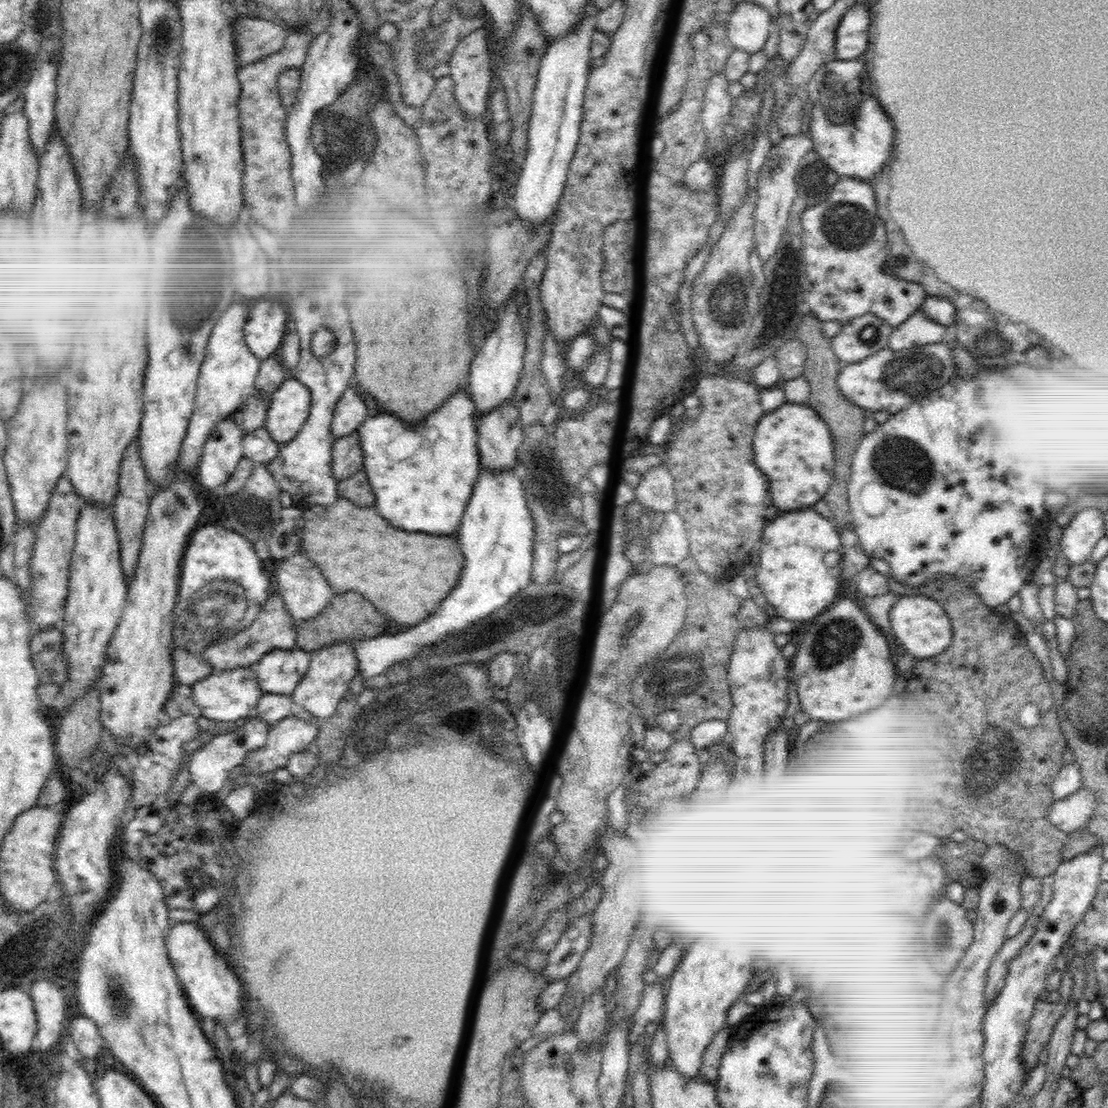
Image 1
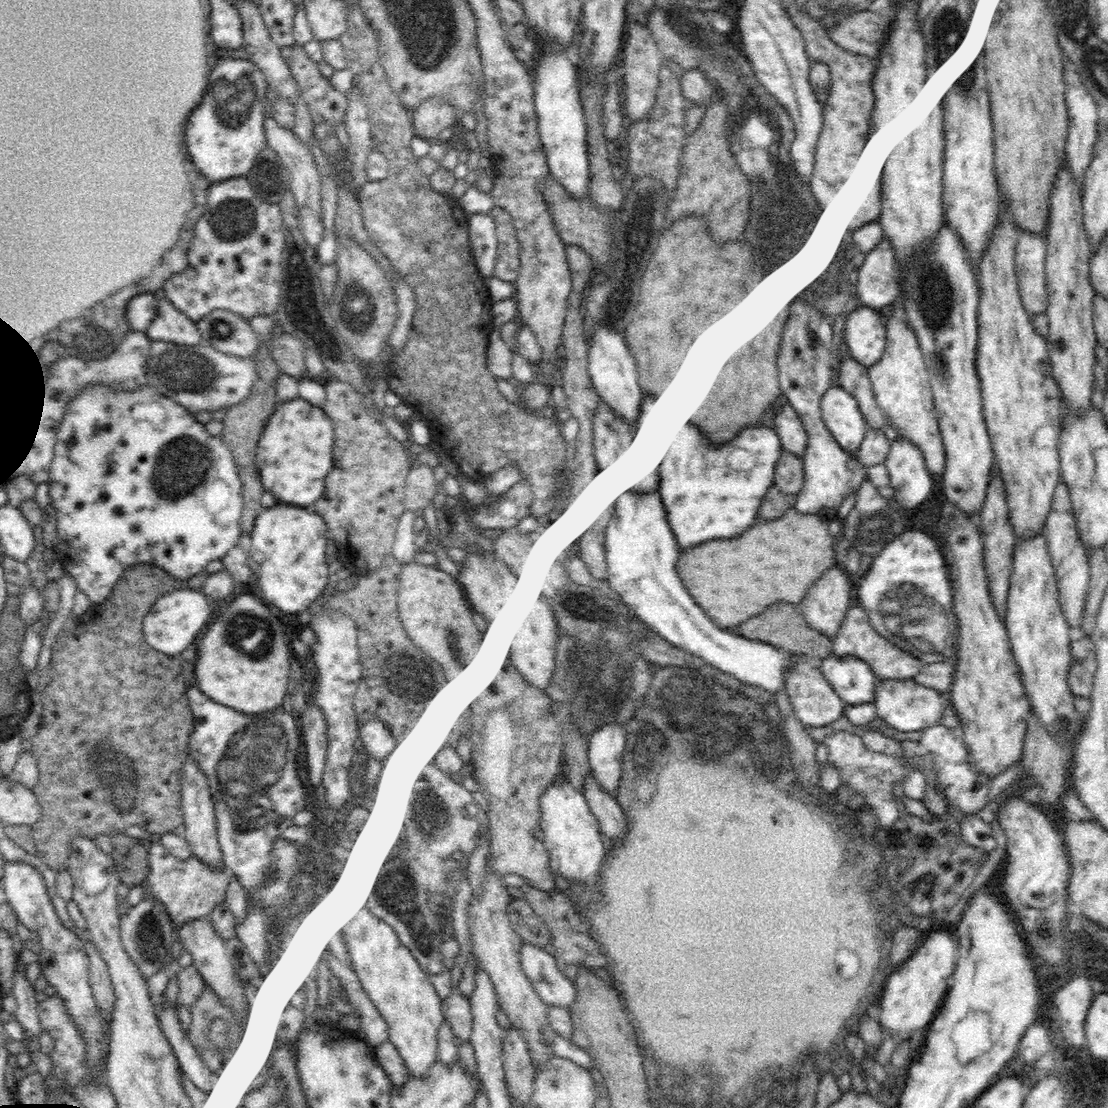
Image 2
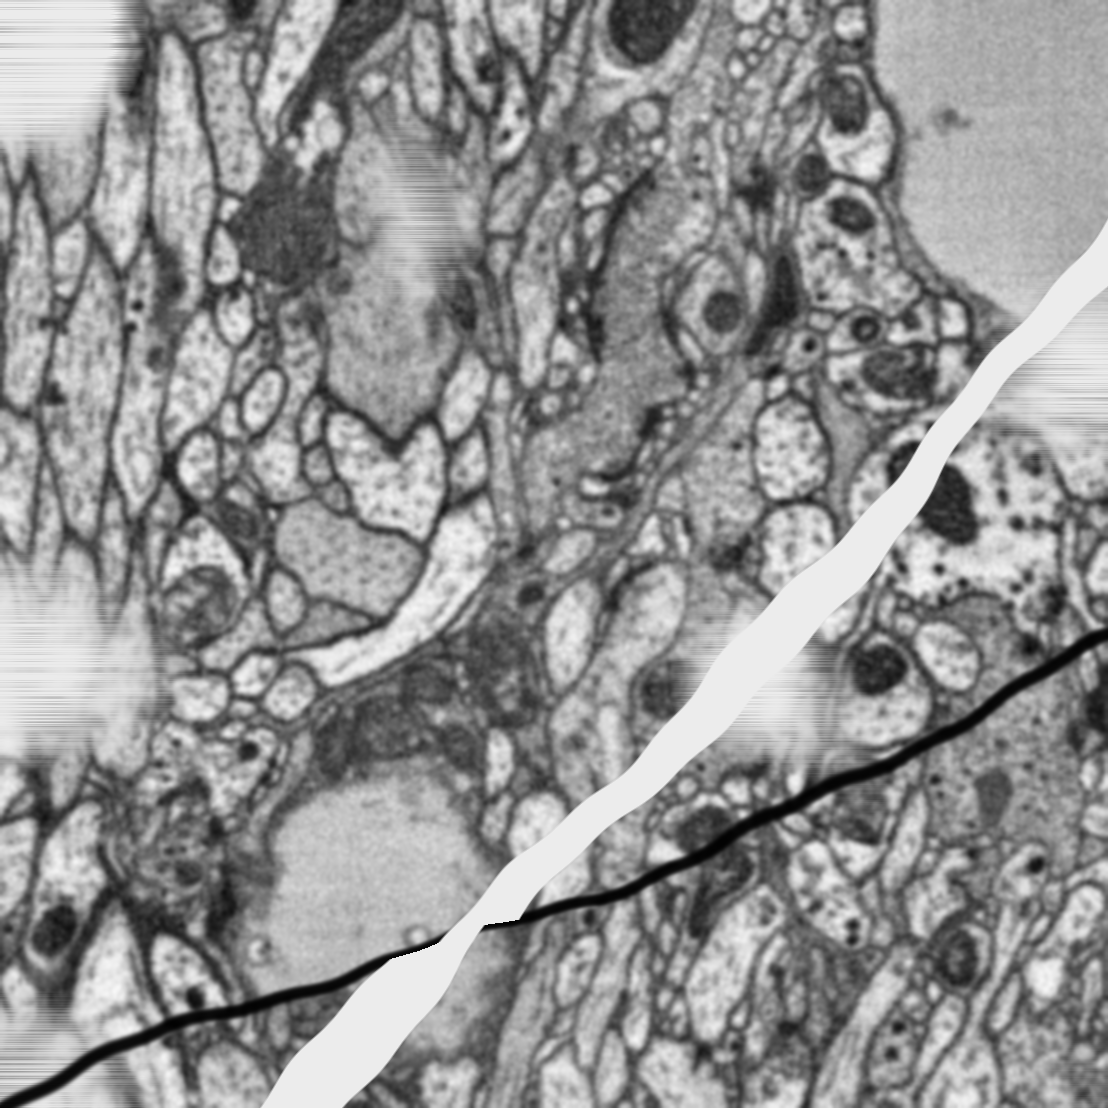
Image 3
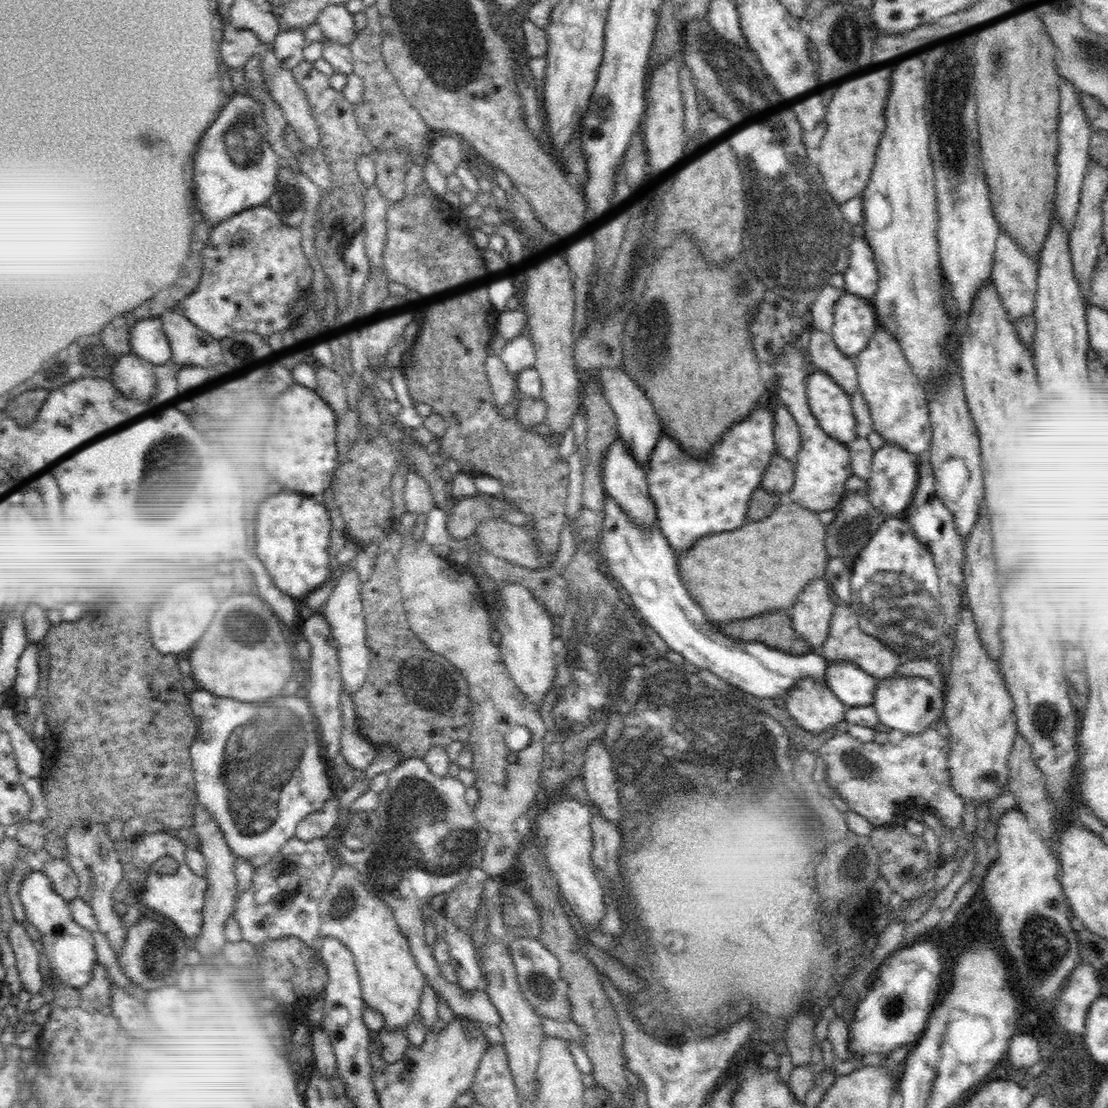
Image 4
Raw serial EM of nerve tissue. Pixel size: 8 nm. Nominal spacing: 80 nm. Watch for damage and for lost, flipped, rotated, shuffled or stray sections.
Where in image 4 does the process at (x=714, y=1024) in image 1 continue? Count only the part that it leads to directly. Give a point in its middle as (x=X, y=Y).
(x=390, y=980)

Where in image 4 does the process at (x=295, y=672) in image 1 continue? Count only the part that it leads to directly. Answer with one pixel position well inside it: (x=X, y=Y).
(x=850, y=685)

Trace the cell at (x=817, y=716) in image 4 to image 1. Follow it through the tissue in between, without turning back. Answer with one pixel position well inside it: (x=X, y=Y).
(x=333, y=667)

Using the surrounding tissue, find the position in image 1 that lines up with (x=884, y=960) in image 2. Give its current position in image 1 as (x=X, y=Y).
(x=245, y=955)

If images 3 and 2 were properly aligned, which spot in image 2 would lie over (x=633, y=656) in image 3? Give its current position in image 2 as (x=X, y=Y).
(x=451, y=653)

